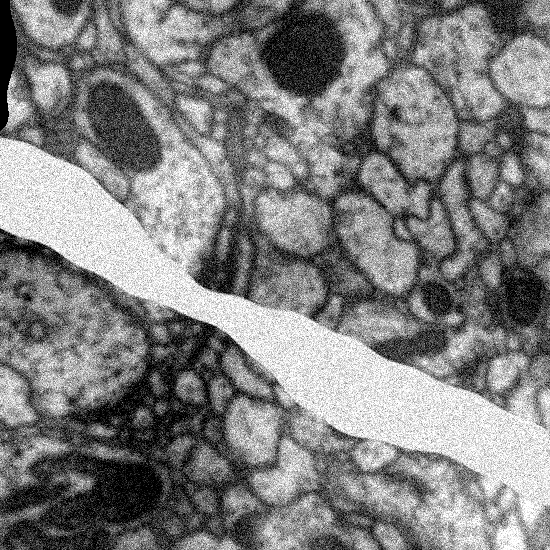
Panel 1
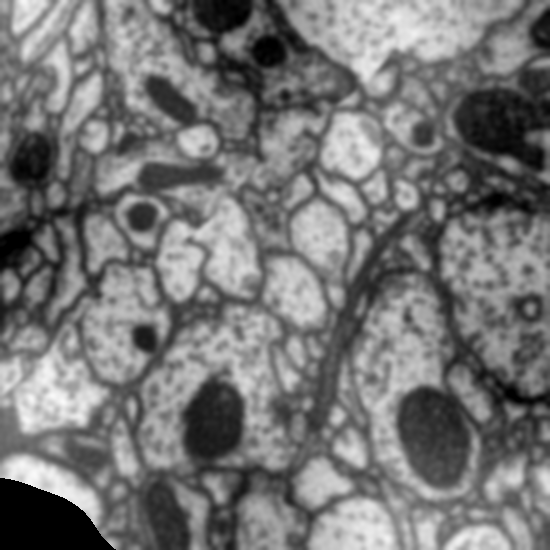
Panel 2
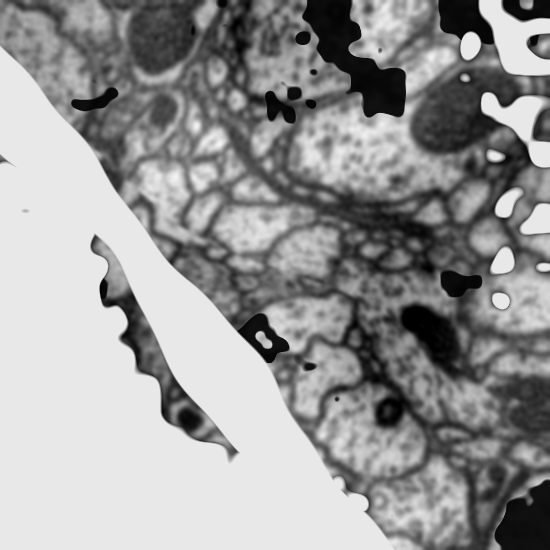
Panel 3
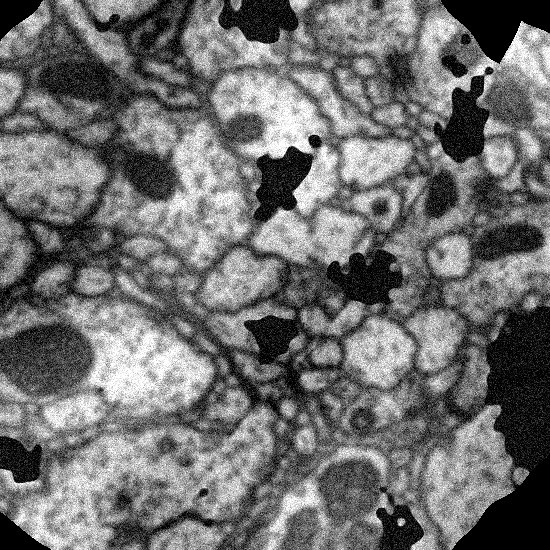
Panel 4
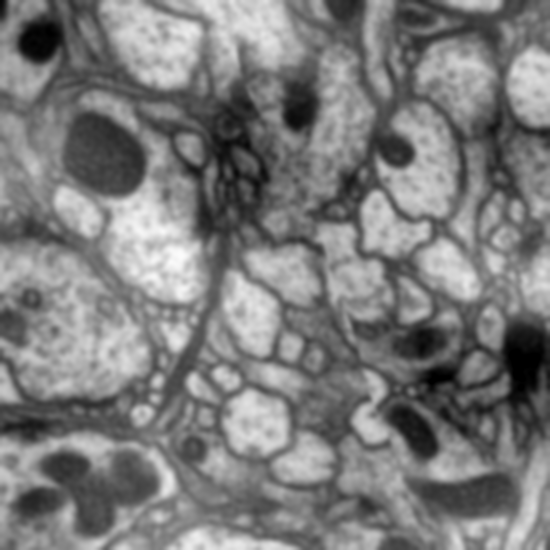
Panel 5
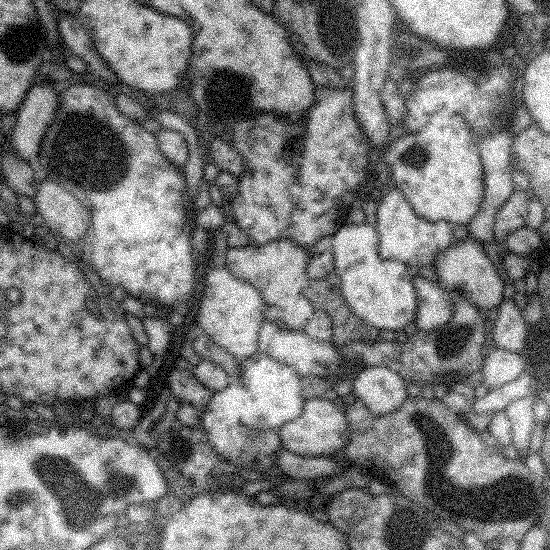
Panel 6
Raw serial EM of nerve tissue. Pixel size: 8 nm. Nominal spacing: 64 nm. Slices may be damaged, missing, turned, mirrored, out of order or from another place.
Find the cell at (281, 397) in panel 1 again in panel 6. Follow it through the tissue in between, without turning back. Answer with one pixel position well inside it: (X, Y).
(297, 310)

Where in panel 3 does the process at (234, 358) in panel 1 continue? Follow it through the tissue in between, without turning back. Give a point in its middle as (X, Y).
(201, 210)

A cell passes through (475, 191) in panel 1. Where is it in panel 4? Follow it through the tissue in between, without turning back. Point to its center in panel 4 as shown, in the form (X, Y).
(352, 84)

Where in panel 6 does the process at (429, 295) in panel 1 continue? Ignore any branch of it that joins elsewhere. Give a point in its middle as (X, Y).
(435, 310)

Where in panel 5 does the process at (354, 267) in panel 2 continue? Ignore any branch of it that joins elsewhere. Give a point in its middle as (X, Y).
(220, 343)

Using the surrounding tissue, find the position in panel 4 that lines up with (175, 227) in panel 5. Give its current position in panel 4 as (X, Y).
(147, 341)

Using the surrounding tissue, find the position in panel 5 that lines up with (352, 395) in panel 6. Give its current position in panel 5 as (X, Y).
(345, 427)

